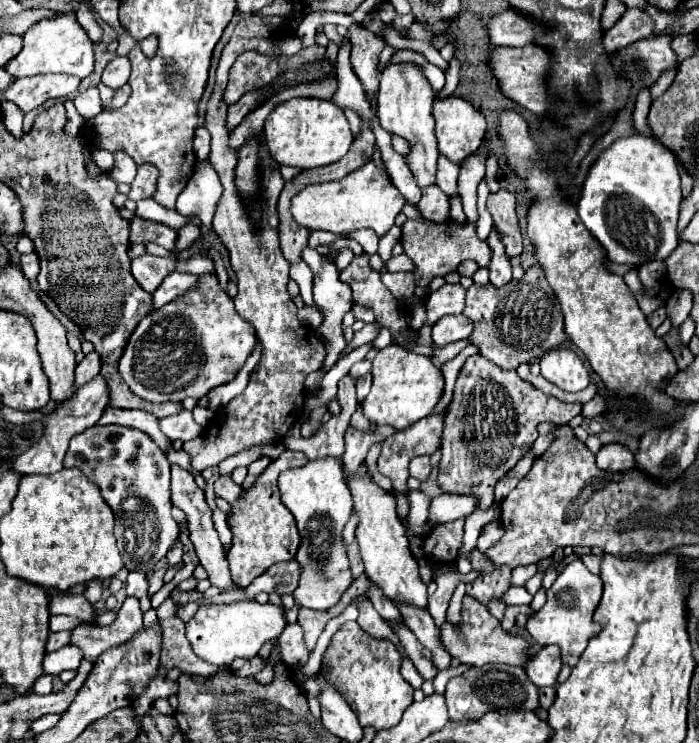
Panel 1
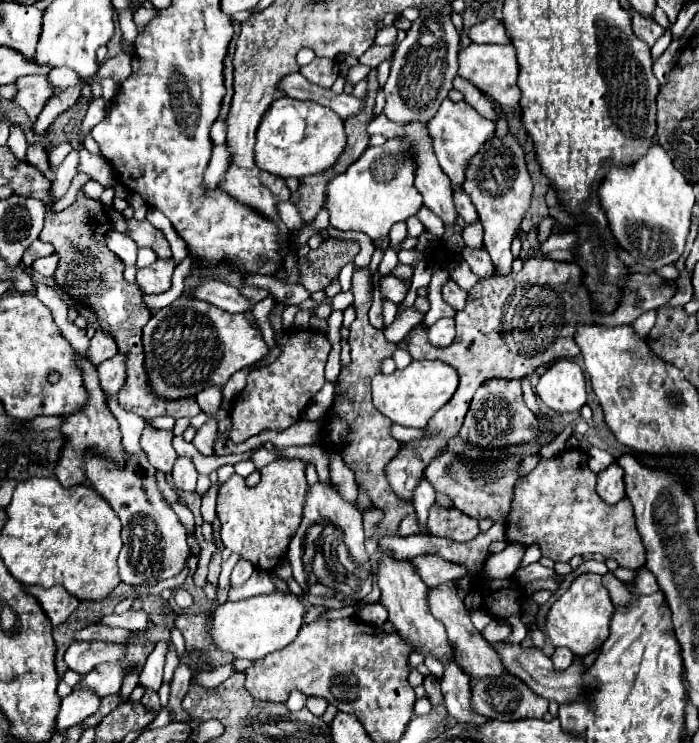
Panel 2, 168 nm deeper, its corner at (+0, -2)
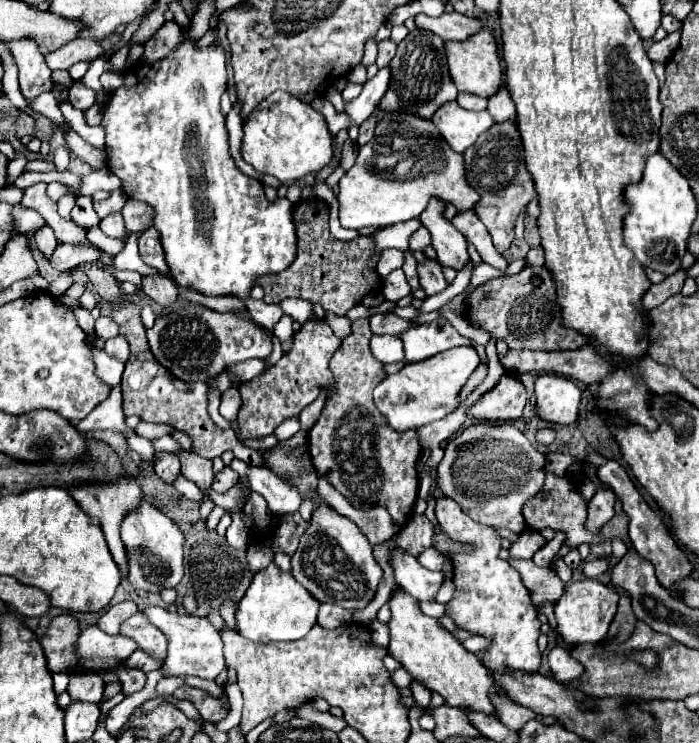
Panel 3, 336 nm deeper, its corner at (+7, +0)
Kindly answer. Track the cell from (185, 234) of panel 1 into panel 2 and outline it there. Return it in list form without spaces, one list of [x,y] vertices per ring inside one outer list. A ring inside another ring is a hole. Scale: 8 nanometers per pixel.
[[[156,260],[148,268],[138,270],[136,284],[148,294],[160,294],[160,292],[166,292],[170,288],[172,272],[174,272],[172,260]]]

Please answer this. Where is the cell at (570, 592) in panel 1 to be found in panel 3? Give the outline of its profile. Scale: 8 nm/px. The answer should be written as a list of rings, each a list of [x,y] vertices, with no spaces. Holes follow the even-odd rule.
[[[581,580],[581,582],[571,582],[565,586],[563,596],[555,604],[555,620],[557,620],[557,632],[561,640],[567,646],[575,644],[597,644],[605,638],[607,628],[617,612],[617,602],[619,594],[599,580]]]

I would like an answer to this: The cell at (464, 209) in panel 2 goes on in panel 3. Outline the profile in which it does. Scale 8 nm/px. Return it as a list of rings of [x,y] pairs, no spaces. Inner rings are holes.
[[[465,210],[465,212],[459,212],[455,214],[455,218],[451,220],[457,230],[461,230],[461,234],[475,246],[475,250],[479,252],[479,256],[483,258],[483,262],[491,264],[493,268],[499,268],[499,270],[507,270],[509,262],[497,254],[497,250],[493,248],[493,242],[489,238],[489,232],[485,230],[483,222],[477,218],[477,214],[473,210]]]

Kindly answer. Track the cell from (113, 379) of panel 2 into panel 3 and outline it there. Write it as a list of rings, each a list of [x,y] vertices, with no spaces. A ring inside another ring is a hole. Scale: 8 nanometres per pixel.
[[[121,336],[107,340],[103,350],[105,350],[109,356],[115,356],[115,358],[119,358],[119,360],[123,360],[123,362],[129,358],[129,344],[127,344],[125,338],[121,338]]]

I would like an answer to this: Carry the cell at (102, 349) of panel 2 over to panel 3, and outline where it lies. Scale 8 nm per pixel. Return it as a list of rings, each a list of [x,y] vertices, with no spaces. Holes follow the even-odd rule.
[[[101,316],[97,322],[95,322],[95,334],[103,340],[109,340],[109,338],[115,338],[119,334],[119,326],[109,318],[109,316]]]

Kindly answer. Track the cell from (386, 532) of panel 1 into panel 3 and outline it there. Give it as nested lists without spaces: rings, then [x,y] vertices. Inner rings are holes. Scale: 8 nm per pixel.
[[[395,588],[387,604],[391,608],[391,620],[387,624],[391,634],[389,654],[399,660],[403,668],[413,674],[413,678],[419,678],[429,690],[439,692],[447,704],[493,714],[489,690],[497,690],[497,686],[493,686],[483,662],[465,650],[465,646],[449,630],[445,630],[437,618],[425,616],[419,608],[419,602],[405,590]]]

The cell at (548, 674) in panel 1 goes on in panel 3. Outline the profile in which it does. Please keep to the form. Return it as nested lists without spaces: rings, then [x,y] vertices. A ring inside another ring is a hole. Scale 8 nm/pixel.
[[[563,646],[551,648],[549,654],[547,654],[547,660],[549,660],[551,672],[555,674],[555,678],[557,678],[561,684],[565,684],[565,682],[577,678],[577,676],[581,674],[581,670],[583,670],[583,666],[581,666],[577,660],[573,660],[571,654],[569,654],[569,650],[563,648]]]

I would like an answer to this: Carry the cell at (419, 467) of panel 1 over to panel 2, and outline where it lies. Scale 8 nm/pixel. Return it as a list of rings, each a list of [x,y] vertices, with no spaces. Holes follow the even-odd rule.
[[[446,452],[428,464],[424,476],[430,480],[436,492],[450,496],[454,506],[462,510],[466,516],[476,520],[490,518],[492,522],[504,526],[504,520],[508,518],[512,504],[512,488],[516,486],[518,480],[524,478],[520,474],[520,462],[522,462],[520,456],[510,456],[504,460],[484,460],[472,464],[470,460],[462,460],[454,452]]]

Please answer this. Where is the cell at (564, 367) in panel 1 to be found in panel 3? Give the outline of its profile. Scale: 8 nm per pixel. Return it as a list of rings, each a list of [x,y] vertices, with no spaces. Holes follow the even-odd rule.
[[[541,374],[535,380],[537,416],[555,424],[573,424],[577,420],[577,408],[581,390],[571,378],[557,374]]]

